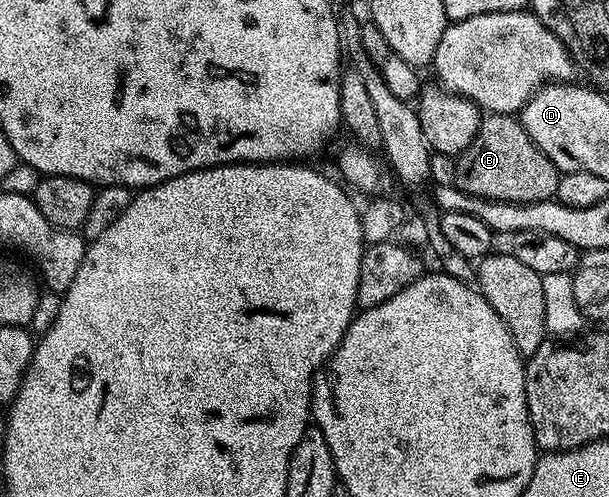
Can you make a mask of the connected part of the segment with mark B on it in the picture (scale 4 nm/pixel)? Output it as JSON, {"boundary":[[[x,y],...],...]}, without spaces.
{"boundary":[[[485,115],[480,121],[474,142],[470,142],[470,146],[466,146],[466,150],[456,157],[456,187],[466,194],[480,196],[484,200],[514,202],[515,204],[551,200],[555,197],[561,175],[560,169],[554,166],[554,162],[550,162],[550,158],[546,158],[546,154],[532,141],[530,134],[526,134],[526,130],[520,125],[515,115]]]}

